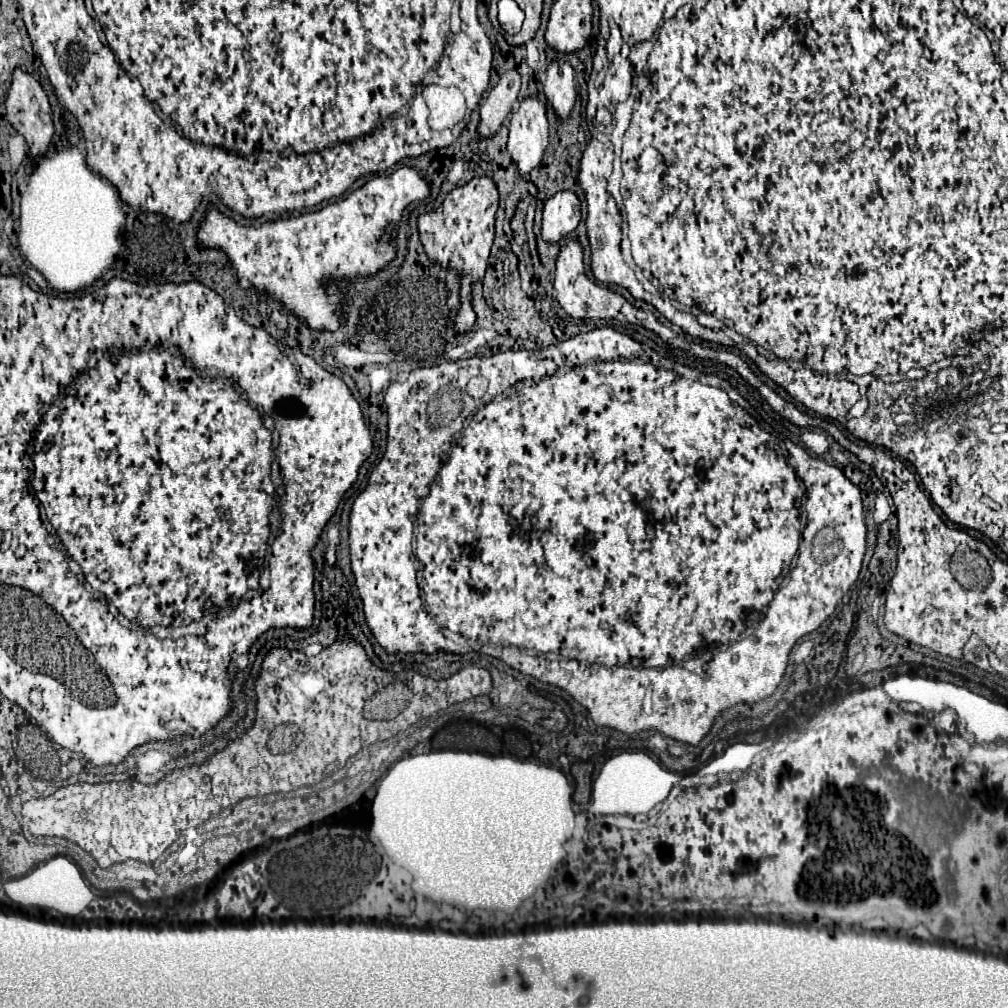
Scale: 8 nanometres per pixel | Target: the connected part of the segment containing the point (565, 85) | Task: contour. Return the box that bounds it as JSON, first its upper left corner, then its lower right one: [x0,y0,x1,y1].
[543,60,575,118]

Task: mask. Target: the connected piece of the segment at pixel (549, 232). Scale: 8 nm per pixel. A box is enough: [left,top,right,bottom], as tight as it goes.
[543,190,581,242]

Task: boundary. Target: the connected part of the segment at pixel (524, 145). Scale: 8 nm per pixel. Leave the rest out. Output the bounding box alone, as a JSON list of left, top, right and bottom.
[507,98,549,174]

